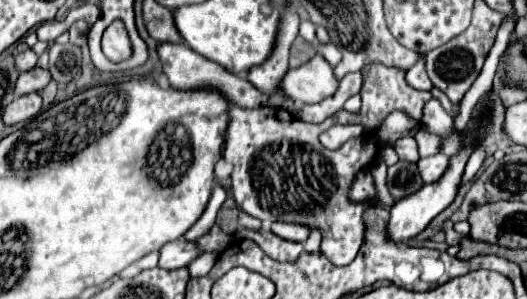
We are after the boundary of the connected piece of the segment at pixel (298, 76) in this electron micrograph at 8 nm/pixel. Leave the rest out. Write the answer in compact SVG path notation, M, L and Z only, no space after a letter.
M316 54L310 62L290 68L284 74L280 88L286 96L298 100L298 104L316 104L332 96L338 88L338 82L334 78L332 66Z

